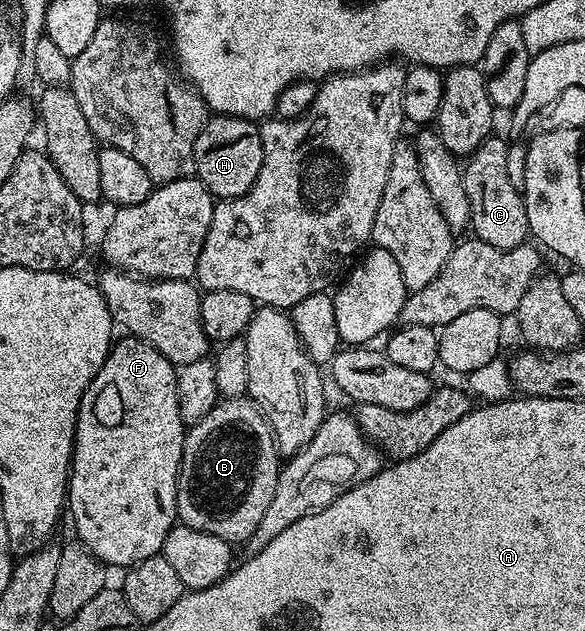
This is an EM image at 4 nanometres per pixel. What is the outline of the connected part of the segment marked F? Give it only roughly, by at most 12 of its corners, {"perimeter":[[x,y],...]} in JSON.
{"perimeter":[[126,335],[85,390],[67,512],[106,566],[158,555],[187,426]]}

